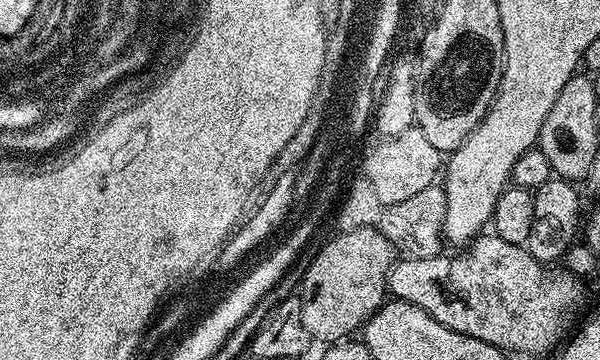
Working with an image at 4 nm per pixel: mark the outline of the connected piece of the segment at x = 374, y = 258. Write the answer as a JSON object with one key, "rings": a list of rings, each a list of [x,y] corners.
{"rings":[[[373,227],[370,232],[355,232],[354,235],[344,236],[342,240],[336,240],[331,244],[331,247],[320,247],[316,252],[310,257],[315,268],[308,265],[301,272],[301,322],[305,322],[305,330],[310,334],[312,341],[339,342],[350,337],[347,336],[350,332],[358,333],[368,318],[379,311],[388,299],[387,276],[397,259],[397,249],[379,232],[378,227]]]}

